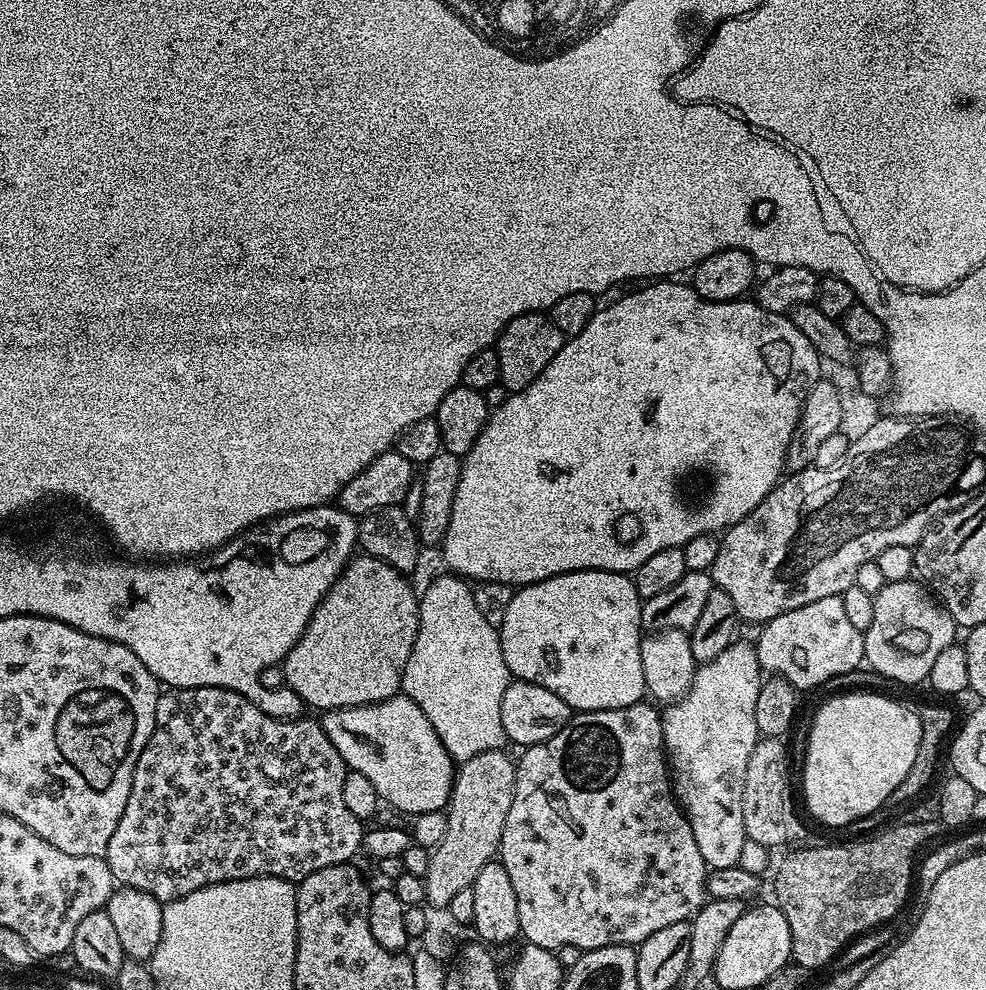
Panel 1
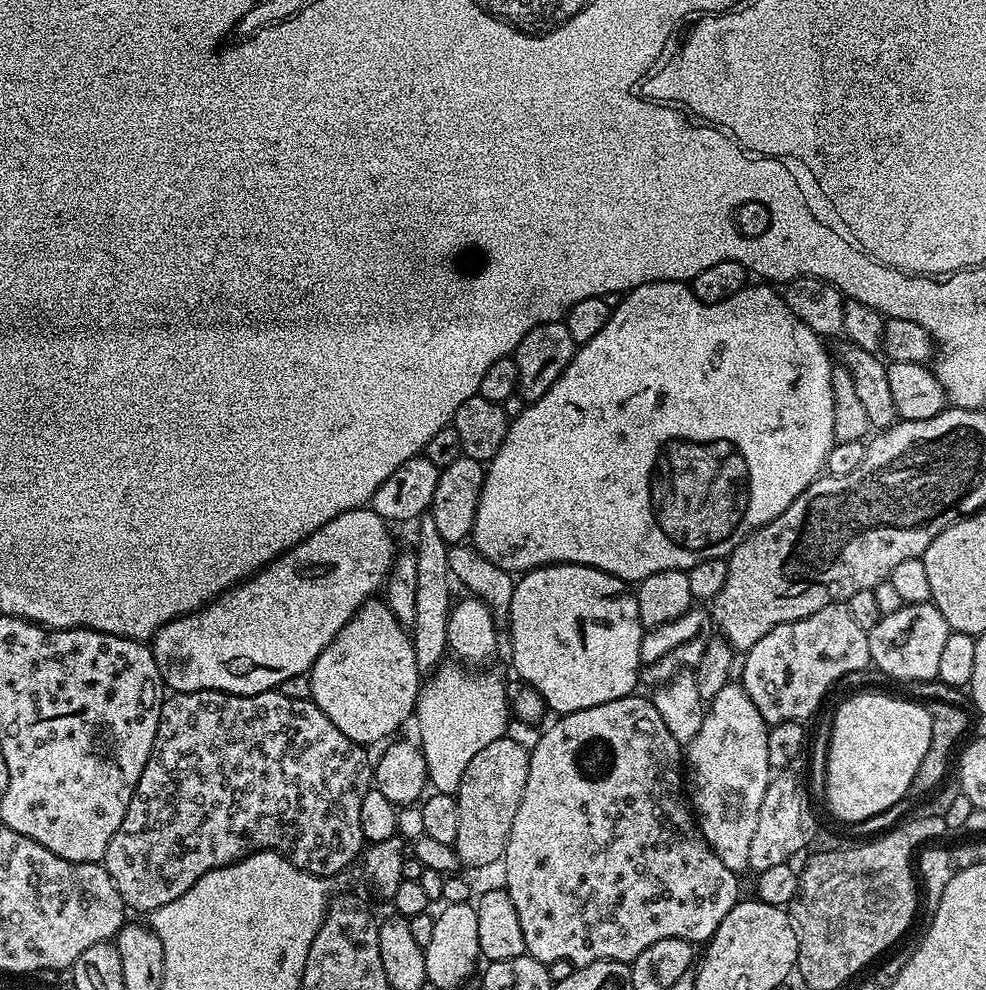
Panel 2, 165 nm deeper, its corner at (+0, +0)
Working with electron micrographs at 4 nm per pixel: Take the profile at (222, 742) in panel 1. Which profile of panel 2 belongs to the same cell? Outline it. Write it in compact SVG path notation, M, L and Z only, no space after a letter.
M284 690L270 692L178 692L165 699L160 711L158 730L154 738L154 746L150 750L150 758L142 770L142 778L138 778L138 786L130 798L130 806L126 810L126 818L122 818L122 826L114 830L114 838L106 846L103 858L104 869L110 874L118 894L125 905L136 912L151 914L158 906L166 906L166 902L174 902L174 898L182 898L202 874L210 874L210 870L218 870L227 864L233 864L255 852L276 852L279 856L287 856L294 866L306 870L315 876L332 878L335 872L357 863L366 841L362 834L362 798L374 784L374 764L361 745L356 744L311 699L299 700L296 696L287 696Z

